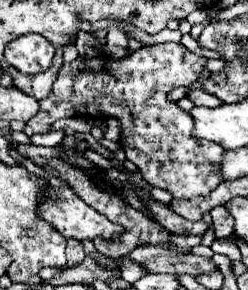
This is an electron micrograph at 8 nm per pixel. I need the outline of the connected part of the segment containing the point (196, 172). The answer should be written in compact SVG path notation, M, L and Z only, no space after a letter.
M154 44L144 46L138 52L132 52L132 56L124 60L110 60L108 56L102 58L76 58L70 64L64 64L56 82L54 82L54 96L48 96L46 100L39 102L39 111L26 122L26 134L48 134L52 124L60 118L72 118L72 116L86 116L88 118L118 118L122 124L122 138L120 144L124 148L126 158L140 168L142 178L166 192L172 194L172 198L194 198L200 194L208 194L212 186L218 186L222 182L220 174L216 174L216 162L220 160L220 154L224 152L222 146L216 146L214 142L200 142L198 138L192 138L192 116L178 108L174 102L166 100L166 94L178 86L190 86L194 80L202 76L202 70L206 68L206 58L196 56L188 52L182 44Z

